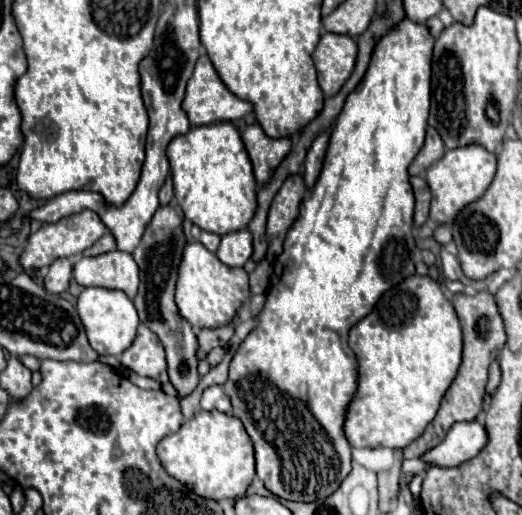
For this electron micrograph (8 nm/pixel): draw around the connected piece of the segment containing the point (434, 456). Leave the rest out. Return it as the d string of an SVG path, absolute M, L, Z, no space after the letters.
M477 420L457 422L447 432L445 440L435 448L431 448L429 452L425 452L421 458L429 466L457 468L463 462L475 458L485 446L485 442L487 442L487 432Z

